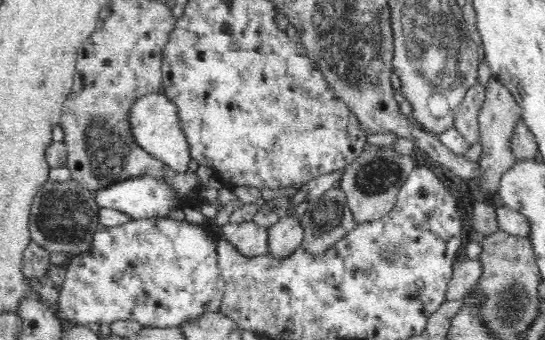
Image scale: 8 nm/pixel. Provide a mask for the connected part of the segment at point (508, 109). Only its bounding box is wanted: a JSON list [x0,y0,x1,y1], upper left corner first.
[479,72,521,195]

